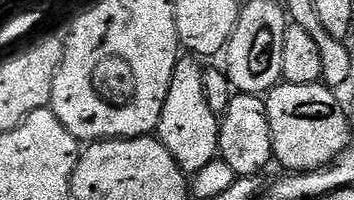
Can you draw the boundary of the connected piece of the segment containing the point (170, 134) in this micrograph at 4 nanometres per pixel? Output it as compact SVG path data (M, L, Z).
M189 59L193 61L185 60L178 60L175 67L175 75L171 75L171 91L167 91L167 103L163 103L163 115L157 124L155 136L157 140L163 143L163 147L167 147L167 151L171 151L177 166L186 175L192 175L203 171L203 167L207 167L207 163L218 160L221 126L219 124L219 117L212 113L210 104L207 103L207 96L204 91L205 69L202 62L197 59Z

